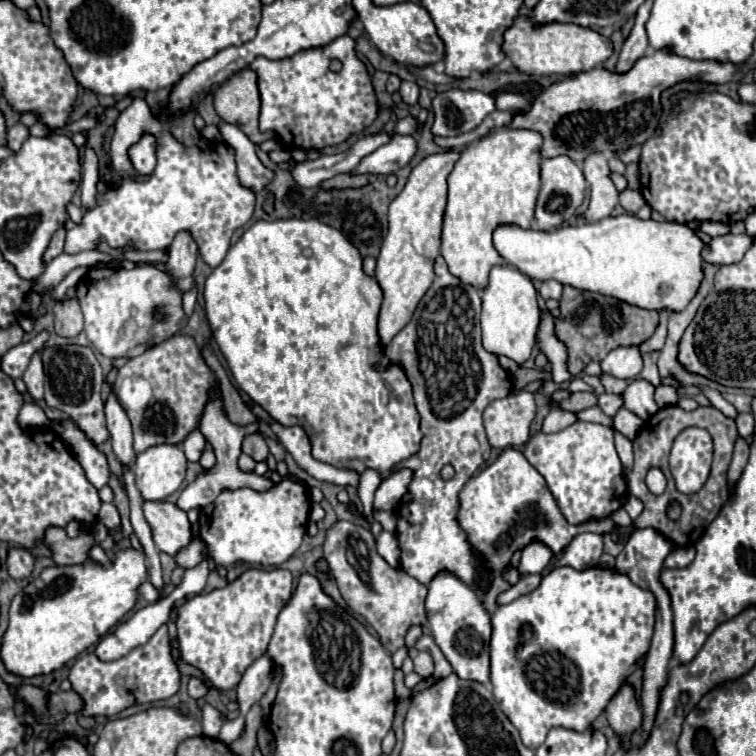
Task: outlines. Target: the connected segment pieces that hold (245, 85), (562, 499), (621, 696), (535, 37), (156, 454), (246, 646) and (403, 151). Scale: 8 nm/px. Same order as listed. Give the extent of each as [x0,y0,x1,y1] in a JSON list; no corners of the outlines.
[[214,68,264,144],[522,420,626,526],[604,682,642,736],[504,16,612,76],[134,444,188,502],[178,568,292,690],[354,136,418,174]]

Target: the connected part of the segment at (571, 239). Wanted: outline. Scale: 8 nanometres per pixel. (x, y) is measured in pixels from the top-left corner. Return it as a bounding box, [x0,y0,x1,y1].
[492,216,704,310]

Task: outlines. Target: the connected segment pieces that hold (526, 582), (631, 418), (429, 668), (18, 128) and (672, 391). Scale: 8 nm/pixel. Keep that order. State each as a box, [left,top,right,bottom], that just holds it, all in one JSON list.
[[498,574,542,604],[614,408,642,440],[414,652,434,678],[8,124,30,150],[656,386,678,408]]

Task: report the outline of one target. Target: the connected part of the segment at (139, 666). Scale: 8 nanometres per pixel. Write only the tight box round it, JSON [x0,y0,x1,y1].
[68,624,180,717]

